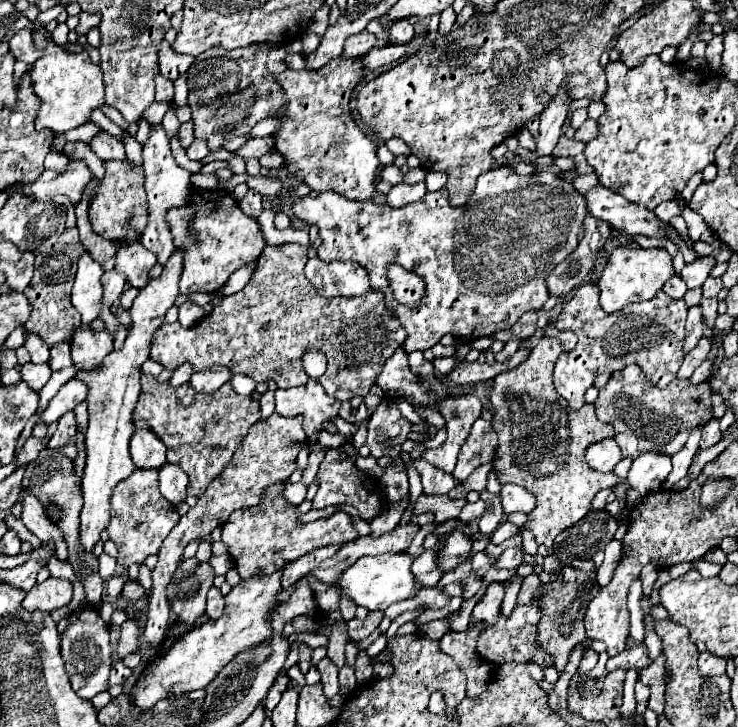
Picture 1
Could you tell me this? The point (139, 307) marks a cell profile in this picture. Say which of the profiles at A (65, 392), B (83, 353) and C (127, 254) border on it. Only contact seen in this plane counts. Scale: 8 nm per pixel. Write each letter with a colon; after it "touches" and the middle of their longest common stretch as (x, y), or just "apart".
A: touches (85, 384)
B: touches (99, 366)
C: touches (145, 285)

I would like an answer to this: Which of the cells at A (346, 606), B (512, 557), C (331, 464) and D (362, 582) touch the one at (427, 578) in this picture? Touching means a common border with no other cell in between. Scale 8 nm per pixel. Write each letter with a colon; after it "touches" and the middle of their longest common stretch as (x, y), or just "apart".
A: apart
B: apart
C: apart
D: touches (414, 576)

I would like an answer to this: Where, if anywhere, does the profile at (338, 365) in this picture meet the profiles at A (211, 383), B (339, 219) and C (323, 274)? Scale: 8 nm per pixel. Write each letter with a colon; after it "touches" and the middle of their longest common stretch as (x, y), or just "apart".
A: touches (214, 367)
B: touches (392, 313)
C: touches (324, 296)

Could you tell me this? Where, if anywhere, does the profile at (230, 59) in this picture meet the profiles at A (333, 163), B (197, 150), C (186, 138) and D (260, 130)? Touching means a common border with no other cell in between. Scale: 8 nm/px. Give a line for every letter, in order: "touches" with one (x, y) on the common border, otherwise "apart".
A: touches (281, 90)
B: touches (205, 142)
C: touches (193, 128)
D: touches (259, 121)

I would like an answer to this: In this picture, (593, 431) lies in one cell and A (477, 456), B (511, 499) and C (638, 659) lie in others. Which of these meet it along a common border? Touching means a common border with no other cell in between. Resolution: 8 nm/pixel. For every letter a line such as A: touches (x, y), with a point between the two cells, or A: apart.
A: touches (497, 438)
B: touches (527, 490)
C: apart

